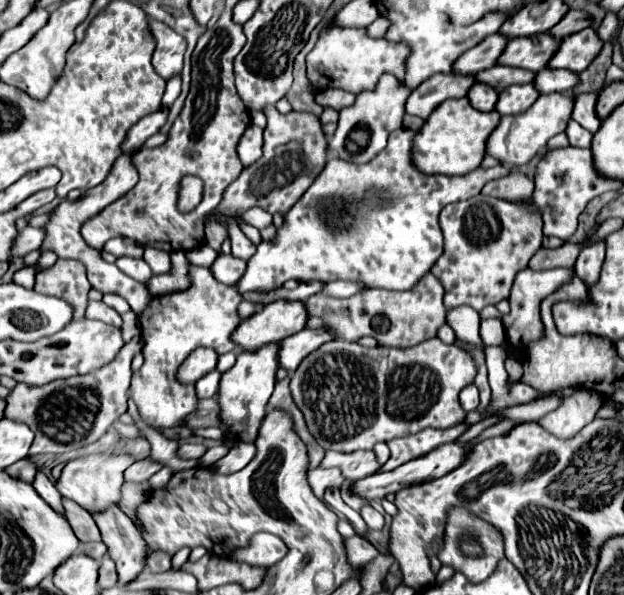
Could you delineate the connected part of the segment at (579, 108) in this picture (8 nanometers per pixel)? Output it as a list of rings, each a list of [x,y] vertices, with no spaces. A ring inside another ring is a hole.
[[[583,93],[574,96],[574,110],[572,110],[572,118],[584,126],[586,130],[590,130],[592,134],[600,128],[600,120],[596,118],[594,112],[594,104],[596,104],[597,93]]]

